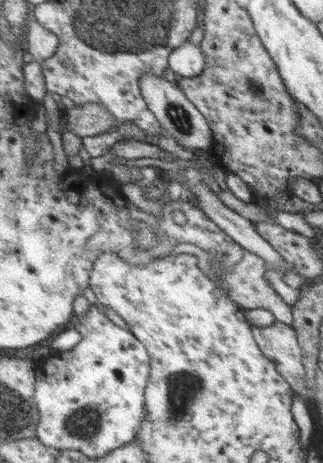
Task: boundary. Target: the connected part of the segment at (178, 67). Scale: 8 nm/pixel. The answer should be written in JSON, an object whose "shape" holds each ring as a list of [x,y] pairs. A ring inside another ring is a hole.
{"shape":[[[188,40],[178,49],[174,49],[170,56],[170,68],[184,80],[200,76],[206,68],[206,57],[200,44]]]}

